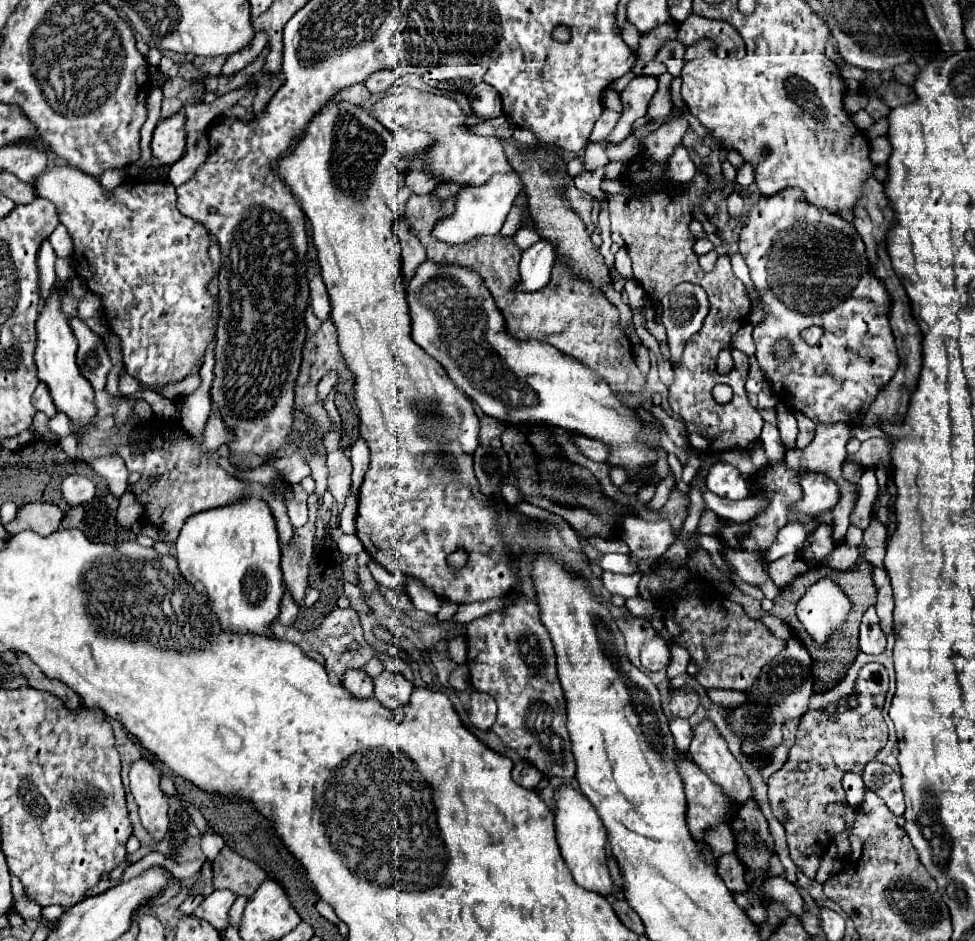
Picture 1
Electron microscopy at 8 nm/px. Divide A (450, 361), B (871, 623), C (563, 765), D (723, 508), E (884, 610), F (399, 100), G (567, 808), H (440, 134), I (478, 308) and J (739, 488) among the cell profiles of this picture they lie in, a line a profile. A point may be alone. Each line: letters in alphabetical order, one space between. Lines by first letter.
A I
B
C
D
E
F H
G
J

